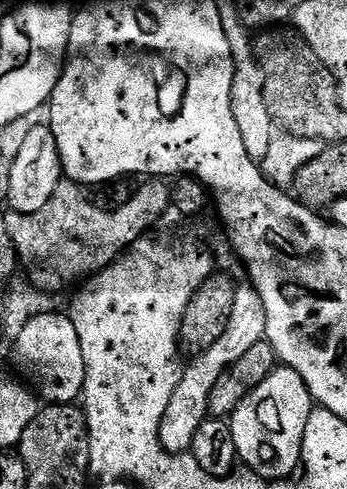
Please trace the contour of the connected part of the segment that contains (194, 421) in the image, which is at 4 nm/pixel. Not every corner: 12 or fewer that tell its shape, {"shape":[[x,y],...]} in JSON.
{"shape":[[250,284],[235,290],[229,327],[184,368],[161,419],[166,453],[183,455],[209,419],[209,395],[267,336]]}

